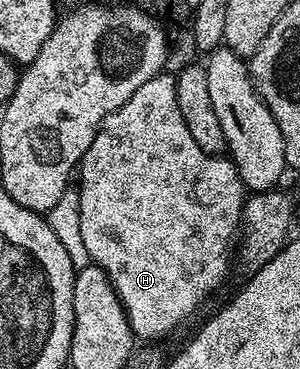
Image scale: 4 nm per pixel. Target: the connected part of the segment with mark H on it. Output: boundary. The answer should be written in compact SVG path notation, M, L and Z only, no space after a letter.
M161 71L151 80L145 89L133 91L133 95L117 111L113 111L103 120L99 130L95 132L93 143L89 151L85 151L77 170L77 190L80 197L80 233L85 241L85 248L89 251L92 262L100 265L107 272L117 295L121 299L123 308L127 311L127 318L131 324L132 334L139 337L143 343L155 343L158 337L167 337L182 321L187 321L199 309L199 304L210 295L214 289L223 285L227 272L231 269L231 248L236 248L237 238L241 233L243 219L243 202L245 200L245 186L239 177L234 161L223 155L212 155L201 151L197 143L193 143L193 135L189 135L189 127L185 127L185 119L181 115L175 90L175 77Z

